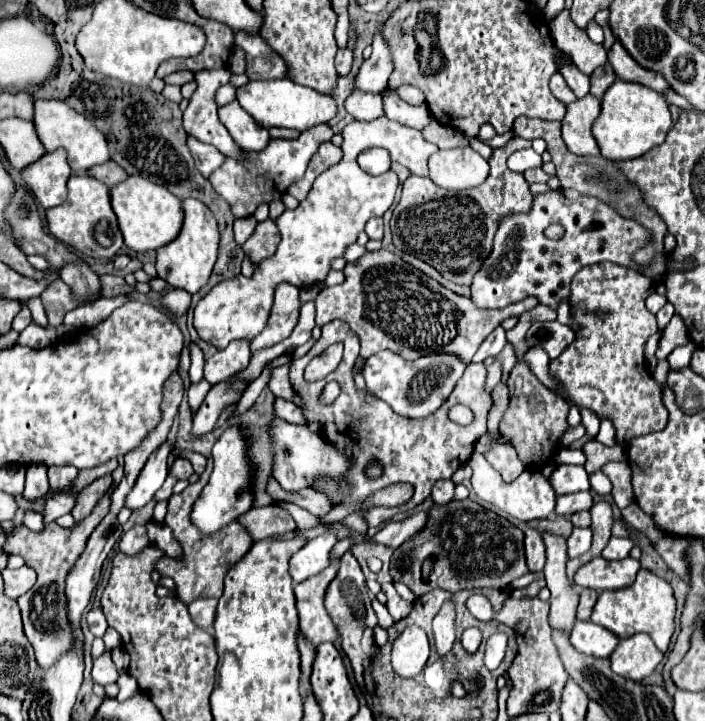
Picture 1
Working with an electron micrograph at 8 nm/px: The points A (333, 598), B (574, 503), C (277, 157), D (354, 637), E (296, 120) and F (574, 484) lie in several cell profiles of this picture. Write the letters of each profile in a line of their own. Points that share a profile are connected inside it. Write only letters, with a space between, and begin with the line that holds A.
A D
B
C
E
F

